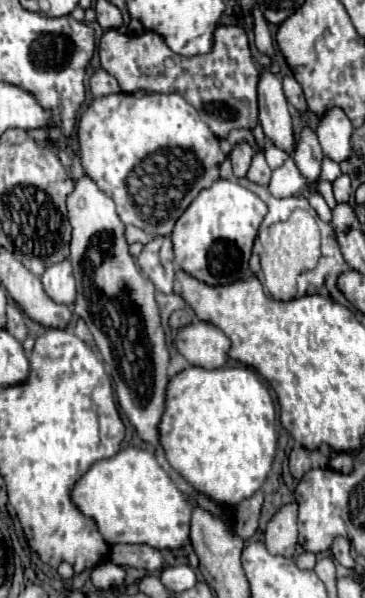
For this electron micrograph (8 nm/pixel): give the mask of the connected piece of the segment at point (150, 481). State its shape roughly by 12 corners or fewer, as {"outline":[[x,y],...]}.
{"outline":[[126,447],[74,483],[108,545],[178,549],[196,503],[154,453]]}

